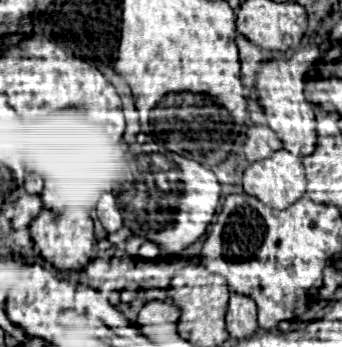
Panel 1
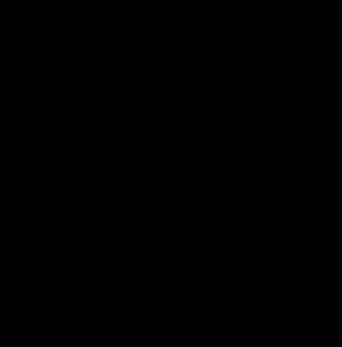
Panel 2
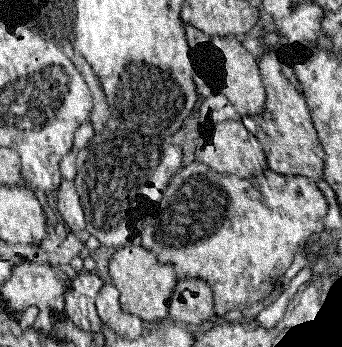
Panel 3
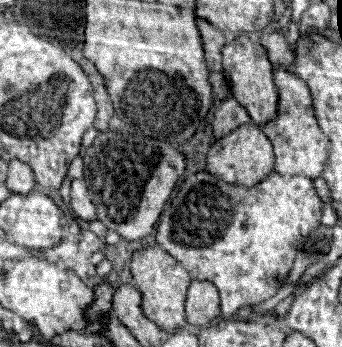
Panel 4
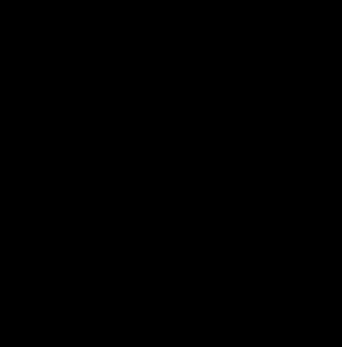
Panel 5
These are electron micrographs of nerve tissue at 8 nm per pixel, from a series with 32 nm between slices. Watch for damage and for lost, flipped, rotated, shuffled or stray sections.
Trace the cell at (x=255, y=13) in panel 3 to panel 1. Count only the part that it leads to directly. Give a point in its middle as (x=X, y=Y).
(x=272, y=27)

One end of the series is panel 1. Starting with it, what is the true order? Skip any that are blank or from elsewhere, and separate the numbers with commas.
1, 4, 3

